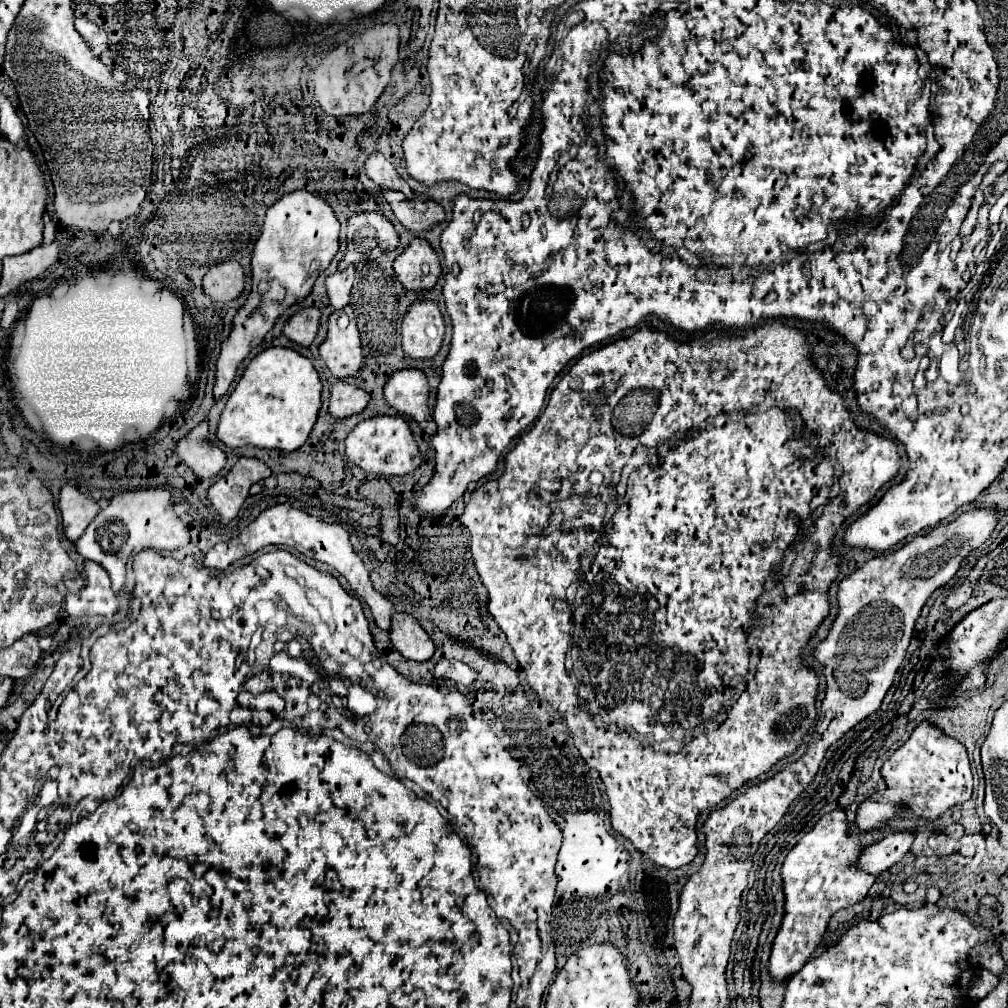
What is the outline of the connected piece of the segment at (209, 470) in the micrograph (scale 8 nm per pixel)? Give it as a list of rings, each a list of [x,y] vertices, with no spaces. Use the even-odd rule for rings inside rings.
[[[203,420],[175,446],[175,454],[201,478],[215,476],[225,466],[225,452],[211,442],[209,424]]]

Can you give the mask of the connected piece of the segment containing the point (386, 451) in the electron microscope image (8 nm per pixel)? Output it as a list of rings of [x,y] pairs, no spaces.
[[[373,416],[359,422],[345,438],[345,454],[361,470],[377,476],[405,476],[421,464],[421,454],[401,416]]]

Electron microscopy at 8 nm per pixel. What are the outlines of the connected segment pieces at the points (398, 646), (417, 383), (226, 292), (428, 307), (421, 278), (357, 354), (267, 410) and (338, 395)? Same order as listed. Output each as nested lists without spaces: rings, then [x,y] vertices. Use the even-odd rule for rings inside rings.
[[[393,614],[391,630],[389,630],[391,644],[397,652],[401,652],[407,660],[425,662],[433,656],[435,646],[427,632],[419,626],[419,622],[409,614]]]
[[[397,370],[385,384],[383,396],[399,414],[415,420],[427,434],[435,434],[435,420],[427,406],[429,384],[419,370]]]
[[[223,262],[211,266],[203,276],[203,292],[213,302],[229,302],[245,288],[245,274],[239,262]]]
[[[415,300],[401,324],[403,350],[411,358],[433,358],[445,334],[443,316],[433,300]]]
[[[423,238],[411,240],[411,244],[393,262],[393,270],[407,290],[429,290],[441,274],[437,254]]]
[[[345,306],[341,312],[333,312],[329,316],[327,336],[319,346],[319,354],[335,378],[353,376],[361,368],[361,340],[351,306]]]
[[[271,346],[261,350],[243,370],[243,376],[235,384],[221,412],[215,434],[231,448],[251,444],[293,452],[307,440],[319,408],[321,382],[309,358],[301,356],[293,348]]]
[[[337,382],[331,388],[331,400],[329,400],[329,414],[335,418],[345,418],[351,414],[361,412],[369,402],[369,394],[353,384]]]

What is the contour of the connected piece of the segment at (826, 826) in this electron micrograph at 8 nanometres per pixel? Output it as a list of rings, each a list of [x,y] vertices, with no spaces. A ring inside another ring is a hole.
[[[831,810],[813,826],[811,832],[807,832],[791,848],[781,866],[785,914],[773,940],[771,956],[767,962],[773,984],[781,984],[787,976],[799,972],[807,964],[807,960],[819,948],[827,932],[829,920],[837,910],[849,908],[869,894],[875,876],[849,868],[865,846],[867,842],[861,842],[859,838],[847,838],[845,812]]]

